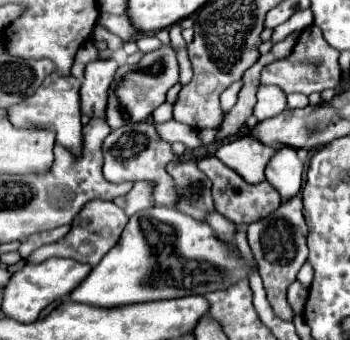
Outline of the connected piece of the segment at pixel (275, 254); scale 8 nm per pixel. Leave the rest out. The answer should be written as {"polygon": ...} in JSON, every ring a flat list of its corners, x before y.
{"polygon":[[296,195,294,199,282,203,266,219,250,223,246,233,248,233,248,243,254,253,254,259,258,263,258,273,264,281,268,303,274,309,274,315,280,317,282,321,292,321,294,315,292,315,292,307,286,299,286,289,292,281,296,281,296,275,308,257,308,247,306,247,308,227,302,217,302,199]]}

